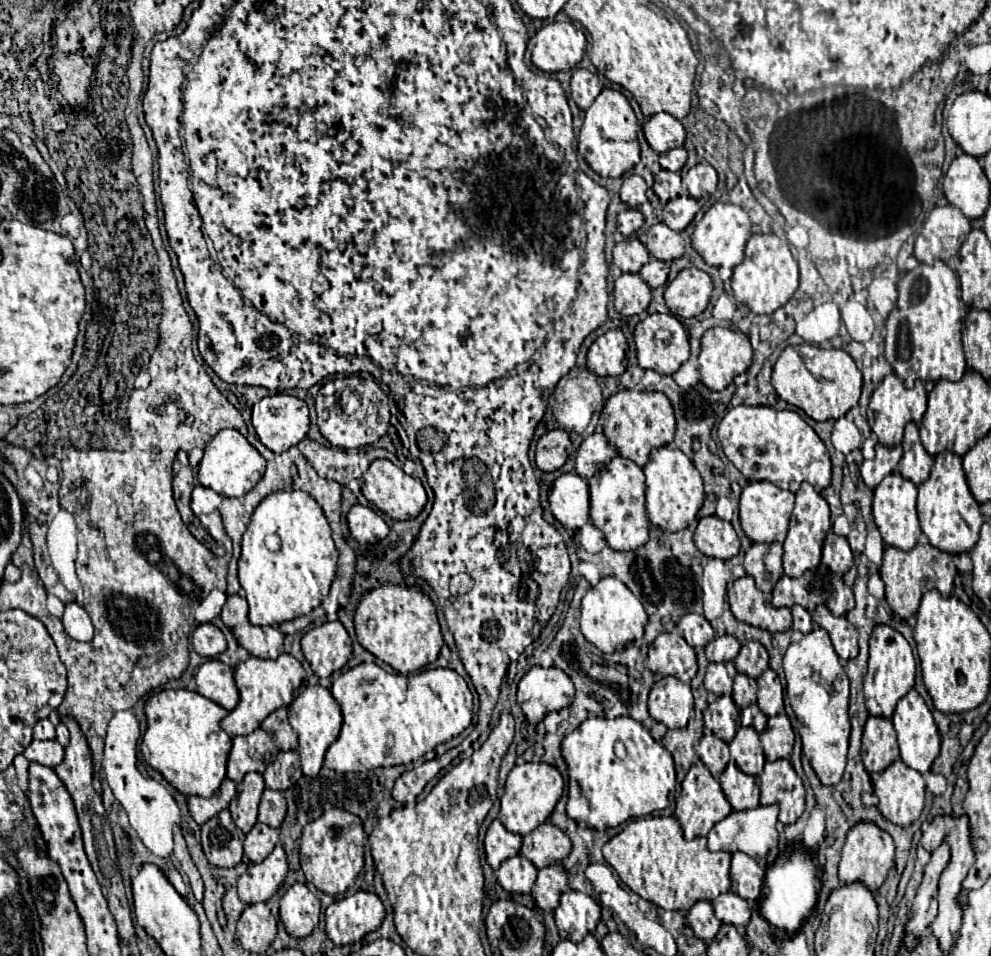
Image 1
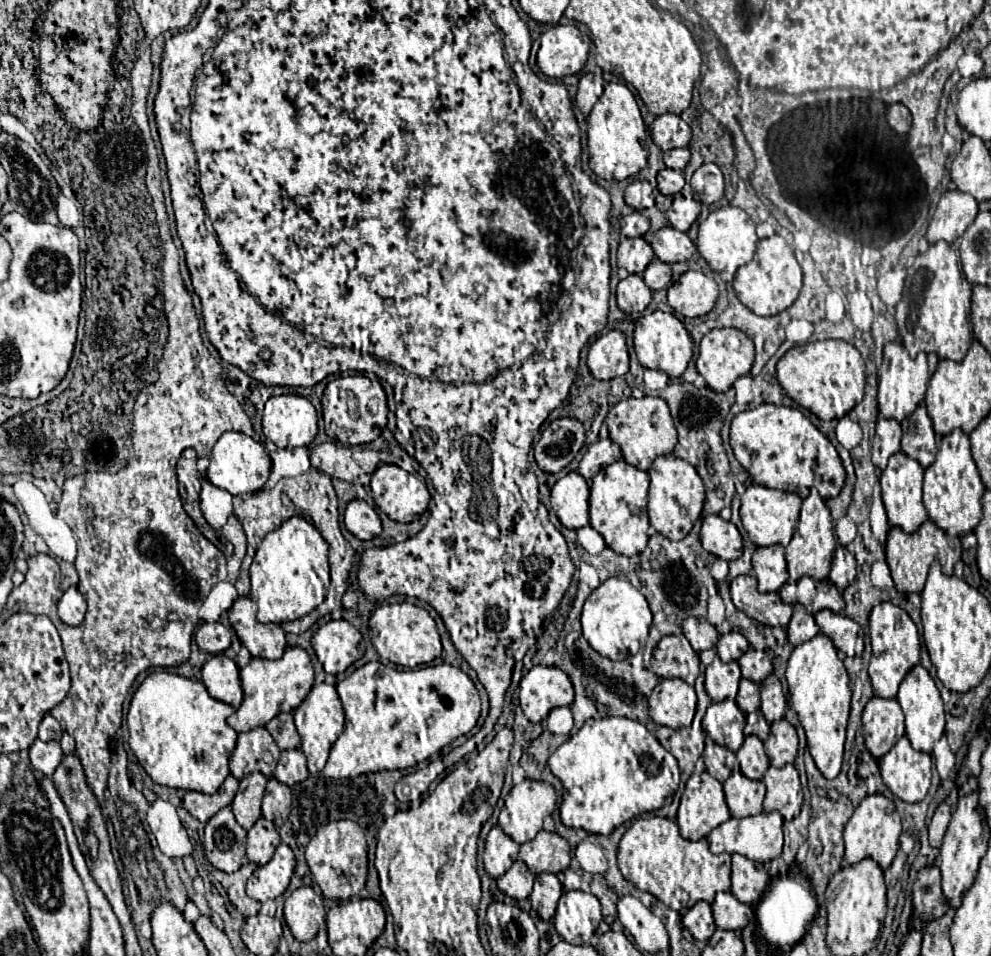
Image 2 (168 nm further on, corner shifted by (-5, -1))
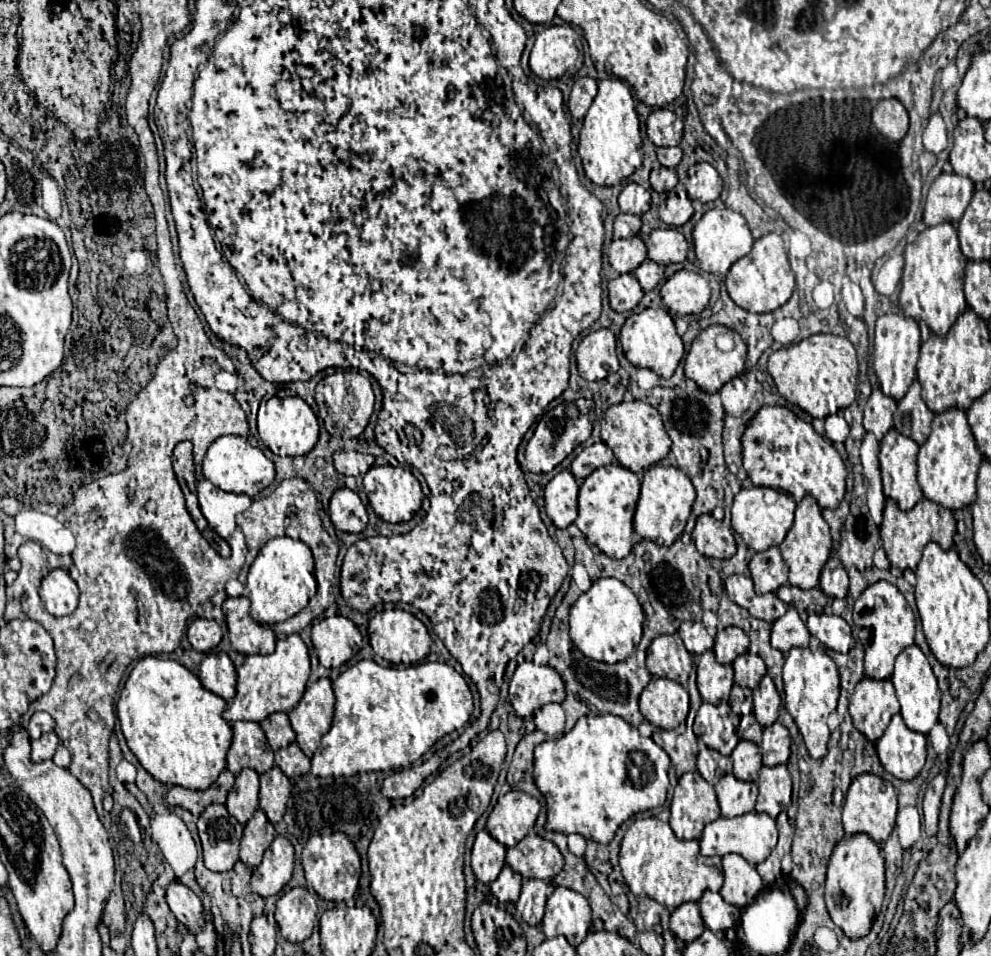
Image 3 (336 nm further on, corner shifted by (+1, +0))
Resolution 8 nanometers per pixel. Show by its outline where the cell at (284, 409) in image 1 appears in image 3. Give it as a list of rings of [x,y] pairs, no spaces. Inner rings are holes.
[[[273,397],[259,407],[257,415],[259,437],[275,455],[305,455],[319,439],[319,423],[311,407],[301,397]]]

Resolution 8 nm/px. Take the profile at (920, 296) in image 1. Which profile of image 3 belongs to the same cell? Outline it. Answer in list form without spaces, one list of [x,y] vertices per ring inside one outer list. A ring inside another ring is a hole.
[[[941,223],[935,227],[927,227],[917,235],[915,243],[905,247],[905,267],[901,277],[901,293],[899,293],[899,311],[905,317],[923,321],[931,333],[937,337],[945,337],[957,321],[959,313],[967,309],[963,297],[963,271],[967,259],[963,257],[957,241],[957,229],[953,223]]]

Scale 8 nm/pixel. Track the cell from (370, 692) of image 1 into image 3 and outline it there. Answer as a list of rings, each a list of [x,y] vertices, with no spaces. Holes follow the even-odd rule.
[[[359,661],[333,681],[333,691],[337,697],[335,717],[329,733],[323,735],[319,749],[311,759],[309,775],[313,777],[349,777],[367,771],[409,767],[413,761],[425,755],[441,737],[449,735],[451,731],[463,729],[473,711],[473,695],[465,679],[445,663],[381,667],[375,661]]]

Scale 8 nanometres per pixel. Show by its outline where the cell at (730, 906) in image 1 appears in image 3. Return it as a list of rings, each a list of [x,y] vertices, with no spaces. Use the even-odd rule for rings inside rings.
[[[705,891],[699,901],[699,907],[701,907],[701,917],[703,917],[707,929],[711,929],[713,933],[727,931],[727,929],[735,927],[741,919],[741,911],[737,907],[729,905],[715,891]]]

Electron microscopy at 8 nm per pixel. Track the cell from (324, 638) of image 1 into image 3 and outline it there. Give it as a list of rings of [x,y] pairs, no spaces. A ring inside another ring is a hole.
[[[343,615],[327,617],[311,629],[313,649],[319,663],[327,669],[341,667],[361,649],[361,633],[355,623]]]

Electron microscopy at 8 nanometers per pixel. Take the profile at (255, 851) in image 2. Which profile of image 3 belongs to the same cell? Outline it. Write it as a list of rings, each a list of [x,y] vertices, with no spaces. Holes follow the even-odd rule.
[[[259,809],[255,811],[253,819],[247,821],[245,831],[243,831],[243,839],[241,839],[241,861],[257,867],[263,859],[265,849],[271,845],[275,837],[275,829],[269,823],[269,819],[265,817],[265,813]]]

